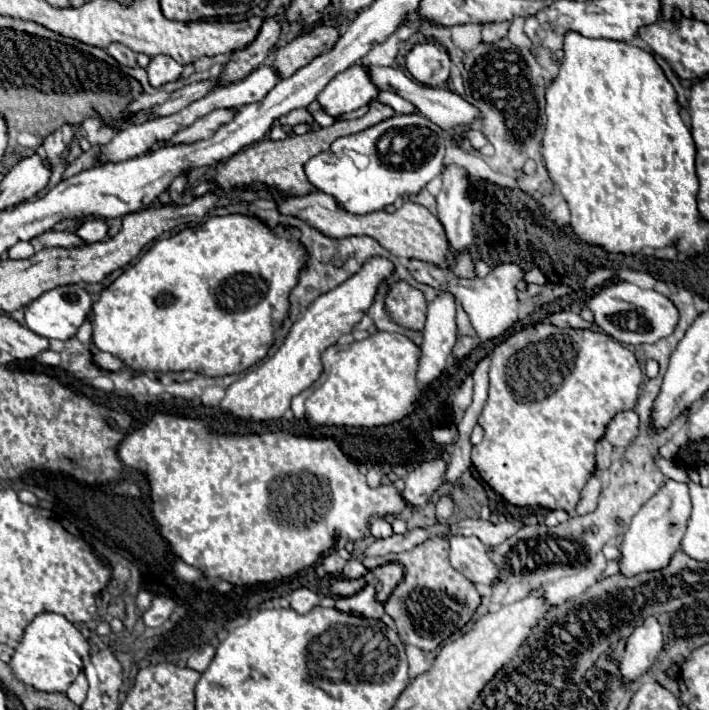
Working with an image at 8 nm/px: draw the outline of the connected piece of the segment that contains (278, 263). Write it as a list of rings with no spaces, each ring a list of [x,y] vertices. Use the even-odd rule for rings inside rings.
[[[229,214],[229,216],[215,216],[209,218],[207,222],[195,226],[195,228],[185,228],[181,232],[177,232],[175,236],[167,238],[167,240],[157,240],[153,244],[153,248],[133,266],[129,266],[107,290],[103,290],[103,294],[99,296],[99,300],[93,304],[93,344],[103,350],[103,352],[111,352],[115,356],[119,356],[123,360],[125,366],[131,366],[133,370],[193,370],[205,376],[227,376],[227,374],[239,374],[243,370],[247,370],[249,366],[261,362],[269,348],[273,346],[275,340],[275,330],[281,328],[283,320],[287,318],[289,312],[289,294],[295,288],[295,284],[299,282],[299,272],[303,270],[303,264],[307,264],[307,250],[303,248],[303,244],[299,244],[299,240],[279,240],[279,236],[259,218],[253,216],[243,216],[243,214]]]

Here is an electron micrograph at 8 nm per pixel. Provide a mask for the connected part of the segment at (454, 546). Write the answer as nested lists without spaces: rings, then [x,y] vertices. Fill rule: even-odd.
[[[451,536],[451,566],[475,584],[495,586],[501,576],[491,560],[491,550],[475,536]]]

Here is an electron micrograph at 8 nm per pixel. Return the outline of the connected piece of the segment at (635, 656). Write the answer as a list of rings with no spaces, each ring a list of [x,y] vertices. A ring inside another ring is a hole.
[[[651,616],[641,626],[637,626],[635,632],[627,638],[625,654],[619,662],[619,672],[623,682],[629,684],[639,676],[643,676],[655,662],[657,654],[661,652],[661,646],[663,646],[661,626],[657,618]]]

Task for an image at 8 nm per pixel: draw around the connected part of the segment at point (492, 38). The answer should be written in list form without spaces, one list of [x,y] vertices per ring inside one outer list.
[[[499,22],[499,24],[485,24],[483,26],[483,42],[497,42],[501,38],[507,36],[507,30],[509,30],[509,22]]]

